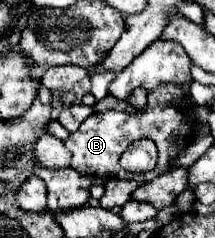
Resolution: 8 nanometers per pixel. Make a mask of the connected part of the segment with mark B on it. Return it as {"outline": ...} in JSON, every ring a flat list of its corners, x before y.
{"outline":[[161,84,161,88,157,88,157,92,151,92,147,96,147,106,145,108,137,108,139,112,135,112,135,114,117,112,117,110,93,112,89,118,85,118,81,122,79,130,65,140,67,150,71,150,71,154,73,154,71,168,81,172,83,176,127,178,127,180,135,180,139,184,149,182,151,178,157,176,157,170,147,172,147,174,129,174,117,164,117,158,129,146,129,142,139,140,139,138,151,138,157,144,159,162,165,166,163,172,169,172,173,160,181,156,181,152,191,142,189,138,195,138,195,132,197,132,195,118,189,116,185,108,177,108,173,104,175,100,181,100,187,90,189,90,189,84]]}

